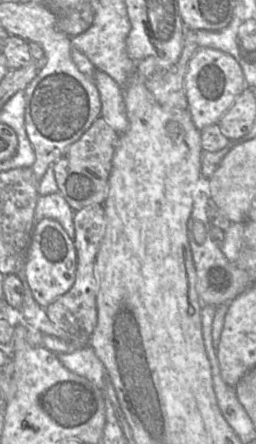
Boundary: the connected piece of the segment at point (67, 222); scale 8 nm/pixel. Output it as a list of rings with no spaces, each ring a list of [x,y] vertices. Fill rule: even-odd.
[[[59,192],[39,196],[34,210],[33,226],[44,218],[53,219],[60,223],[73,240],[75,237],[73,216],[74,211]]]

